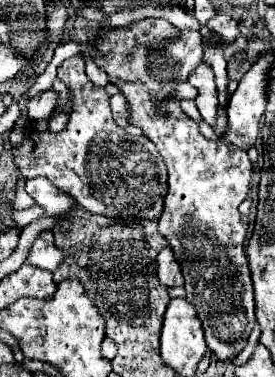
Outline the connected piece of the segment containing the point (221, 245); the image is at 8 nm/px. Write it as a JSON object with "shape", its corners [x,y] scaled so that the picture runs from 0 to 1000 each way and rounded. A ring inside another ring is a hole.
{"shape":[[[524,50],[502,61],[473,61],[458,72],[400,77],[371,72],[349,93],[342,130],[371,141],[371,156],[342,156],[342,167],[385,188],[393,215],[436,231],[444,252],[465,273],[465,321],[516,342],[516,353],[575,390],[604,448],[611,448],[611,512],[596,523],[596,565],[575,586],[582,618],[611,634],[618,660],[633,666],[662,729],[676,740],[676,798],[698,804],[720,825],[720,841],[742,867],[756,926],[807,958],[851,947],[873,926],[887,926],[902,883],[931,862],[924,836],[924,761],[916,729],[895,687],[895,634],[902,634],[902,576],[873,570],[865,544],[895,528],[916,475],[916,432],[902,406],[873,390],[851,390],[815,374],[764,374],[727,353],[713,321],[698,321],[662,289],[655,268],[625,263],[647,220],[676,215],[684,199],[735,167],[735,93],[727,82],[676,77],[662,82],[662,103],[633,103],[633,114],[604,114],[604,93],[640,82],[604,50]],[[742,820],[822,820],[800,830],[756,836]]]}

